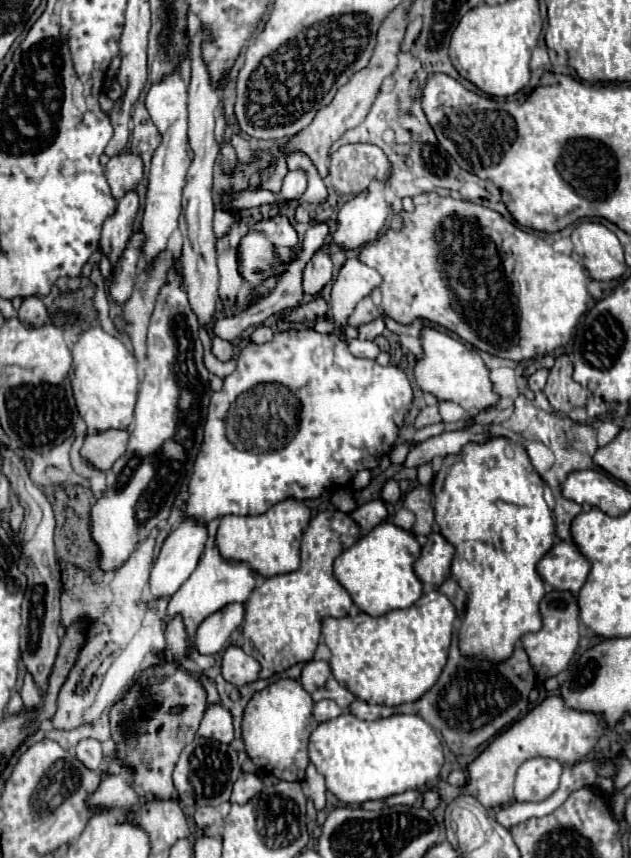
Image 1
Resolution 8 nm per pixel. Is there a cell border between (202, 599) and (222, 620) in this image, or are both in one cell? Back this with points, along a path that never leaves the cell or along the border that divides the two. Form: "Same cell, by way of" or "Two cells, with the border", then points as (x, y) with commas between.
Two cells, with the border (212, 656), (201, 655), (196, 650), (194, 638), (199, 625), (209, 615), (213, 615), (213, 613), (220, 611), (231, 603), (244, 604)

